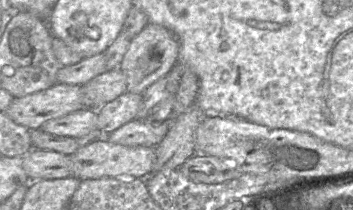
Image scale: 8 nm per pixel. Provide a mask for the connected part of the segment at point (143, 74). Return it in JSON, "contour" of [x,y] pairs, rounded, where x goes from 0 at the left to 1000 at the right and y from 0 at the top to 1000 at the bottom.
{"contour":[[[419,110],[371,195],[334,319],[357,367],[363,443],[402,448],[416,414],[470,362],[504,290],[507,205],[473,133]]]}

